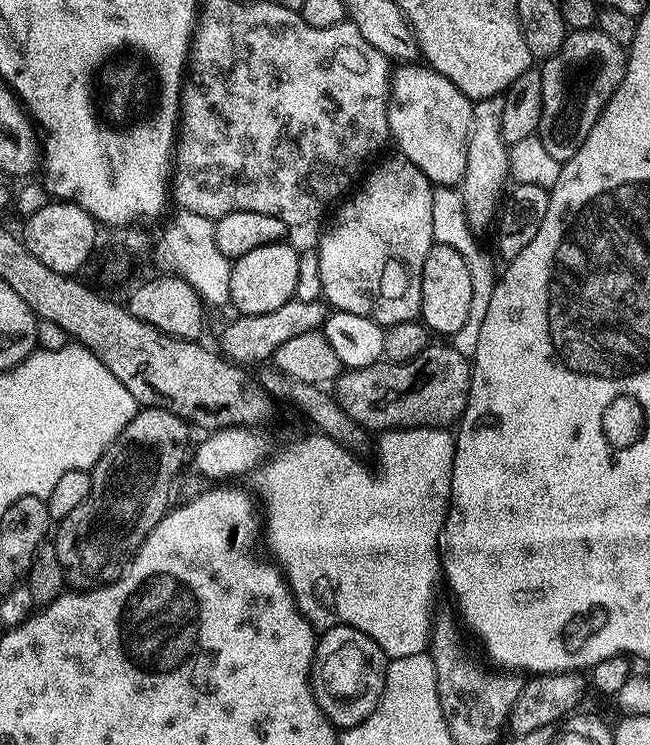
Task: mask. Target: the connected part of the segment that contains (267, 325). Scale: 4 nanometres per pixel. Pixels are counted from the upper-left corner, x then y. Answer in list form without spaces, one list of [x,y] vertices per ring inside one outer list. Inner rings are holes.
[[[295,298],[287,300],[278,310],[270,310],[270,314],[258,314],[257,316],[237,315],[236,321],[224,332],[223,353],[227,359],[241,365],[260,360],[268,362],[273,359],[278,346],[290,342],[290,338],[298,338],[298,334],[306,334],[323,329],[325,320],[330,315],[330,308],[323,299],[314,302],[302,302]]]

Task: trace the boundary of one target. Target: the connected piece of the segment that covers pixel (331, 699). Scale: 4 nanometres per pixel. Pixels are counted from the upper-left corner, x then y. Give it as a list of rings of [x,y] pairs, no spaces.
[[[345,624],[327,629],[317,639],[310,677],[312,693],[324,716],[337,729],[352,728],[375,710],[384,689],[388,661],[381,641],[362,634],[357,628],[347,628]]]

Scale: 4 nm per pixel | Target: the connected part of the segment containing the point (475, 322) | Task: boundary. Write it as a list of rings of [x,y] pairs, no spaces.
[[[438,186],[438,194],[432,196],[442,196],[442,198],[432,198],[434,234],[433,241],[442,246],[450,246],[450,250],[458,250],[458,254],[462,254],[462,258],[466,258],[466,270],[470,270],[470,286],[472,287],[472,297],[470,298],[470,318],[466,318],[466,323],[462,325],[462,330],[458,330],[450,338],[450,343],[454,350],[458,350],[458,354],[472,358],[475,357],[478,350],[478,334],[482,330],[482,322],[486,318],[486,310],[490,306],[490,298],[496,289],[496,281],[498,279],[498,268],[496,272],[497,261],[490,257],[484,256],[484,252],[480,249],[477,235],[472,233],[470,226],[466,222],[466,214],[464,213],[464,203],[462,202],[462,194],[459,190],[452,186]]]

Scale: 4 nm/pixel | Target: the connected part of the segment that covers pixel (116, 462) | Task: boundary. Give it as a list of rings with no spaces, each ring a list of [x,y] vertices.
[[[141,407],[136,417],[120,431],[120,437],[96,461],[95,468],[91,469],[92,489],[86,502],[82,502],[78,510],[66,514],[66,518],[59,521],[55,529],[54,547],[58,562],[62,562],[65,581],[81,580],[84,583],[81,585],[91,590],[119,580],[128,571],[136,552],[144,545],[154,526],[158,526],[160,519],[170,510],[168,495],[172,492],[172,479],[179,474],[180,466],[184,462],[188,431],[189,425],[182,418],[161,408],[146,407]]]

